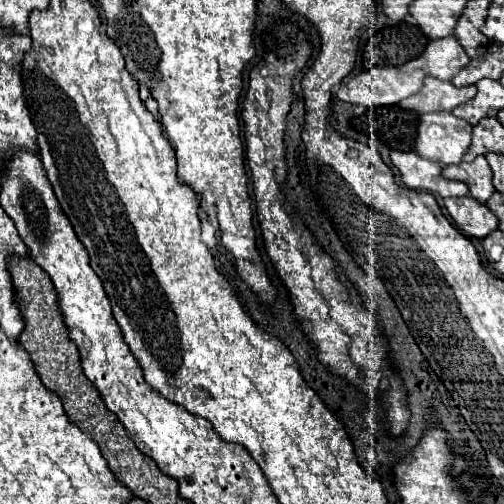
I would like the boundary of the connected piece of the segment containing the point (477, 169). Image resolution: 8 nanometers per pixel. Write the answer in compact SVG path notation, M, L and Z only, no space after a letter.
M477 156L473 162L445 166L443 176L449 180L465 182L471 190L471 196L477 198L479 202L487 202L487 198L491 198L491 194L495 192L493 170L489 168L489 162L485 156Z

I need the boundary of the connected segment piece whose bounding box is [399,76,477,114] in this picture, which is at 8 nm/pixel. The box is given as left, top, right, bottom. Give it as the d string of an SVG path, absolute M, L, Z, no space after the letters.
M425 76L423 88L399 102L407 110L415 110L419 114L425 112L439 112L439 110L453 110L455 106L471 100L477 94L475 86L457 88L449 80L439 80L433 76Z

